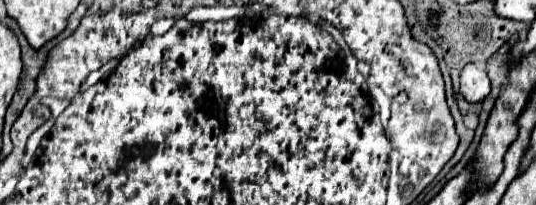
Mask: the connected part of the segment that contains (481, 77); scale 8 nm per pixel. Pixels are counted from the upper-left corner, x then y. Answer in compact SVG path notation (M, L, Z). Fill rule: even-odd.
M468 63L464 69L462 69L462 75L460 75L460 93L476 103L476 101L482 101L488 93L490 93L490 79L486 75L486 69L478 63Z

